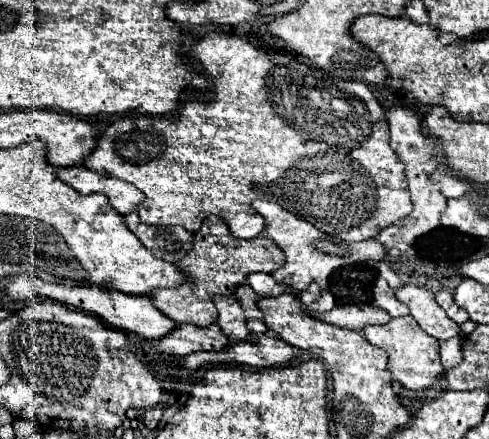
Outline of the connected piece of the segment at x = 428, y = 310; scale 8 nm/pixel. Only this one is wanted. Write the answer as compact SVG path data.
M408 282L396 290L396 298L410 308L410 316L430 336L438 340L450 340L460 334L460 328L456 326L456 322L452 322L446 316L446 312L436 304L434 292Z

